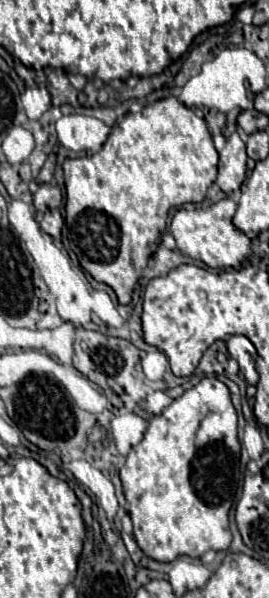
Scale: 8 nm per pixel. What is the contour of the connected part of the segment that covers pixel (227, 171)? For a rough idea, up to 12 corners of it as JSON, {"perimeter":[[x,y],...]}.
{"perimeter":[[233,133],[219,151],[217,185],[235,195],[247,175],[245,143]]}

